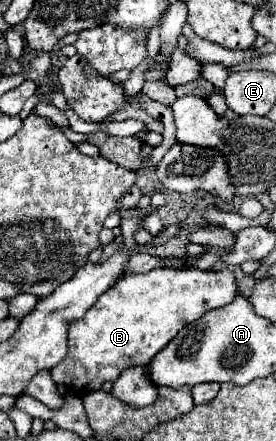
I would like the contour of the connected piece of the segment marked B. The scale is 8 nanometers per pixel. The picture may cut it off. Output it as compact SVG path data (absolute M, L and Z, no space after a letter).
M155 268L145 274L125 274L99 296L83 318L69 324L69 352L51 370L51 376L57 384L73 390L99 390L103 382L115 382L123 368L149 364L185 324L197 320L211 308L229 304L235 292L235 276L231 270Z

